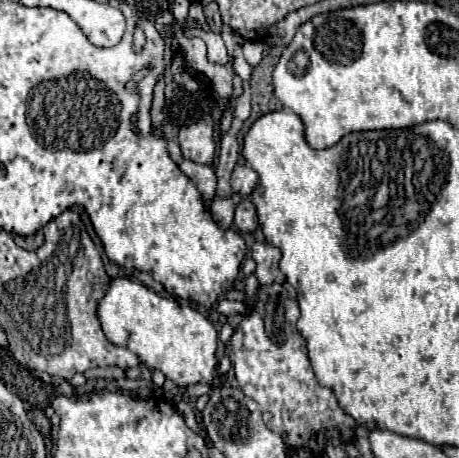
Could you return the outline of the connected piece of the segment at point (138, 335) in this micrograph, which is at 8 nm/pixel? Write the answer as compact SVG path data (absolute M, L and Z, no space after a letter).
M113 278L107 294L99 302L97 314L107 340L115 346L129 348L147 368L161 370L165 378L173 380L177 386L213 386L219 378L217 330L191 306L181 306L175 298L163 298L127 278Z

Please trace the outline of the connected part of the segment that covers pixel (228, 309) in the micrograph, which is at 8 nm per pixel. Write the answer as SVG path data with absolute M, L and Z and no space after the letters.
M219 300L217 304L217 312L225 314L225 316L233 316L233 314L245 314L247 312L247 304L245 302L233 302L233 300Z

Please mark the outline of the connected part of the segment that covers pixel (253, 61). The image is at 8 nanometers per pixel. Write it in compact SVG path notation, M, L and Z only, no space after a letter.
M247 40L243 44L243 54L245 54L245 60L251 64L251 66L257 66L261 62L261 52L263 52L263 44L261 42L255 42L255 40Z

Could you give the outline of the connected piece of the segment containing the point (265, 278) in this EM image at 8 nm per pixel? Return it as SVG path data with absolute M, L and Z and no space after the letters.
M255 242L251 248L251 254L253 254L253 260L257 262L255 276L261 286L283 280L283 274L279 270L279 258L281 258L279 248L271 246L269 242Z

